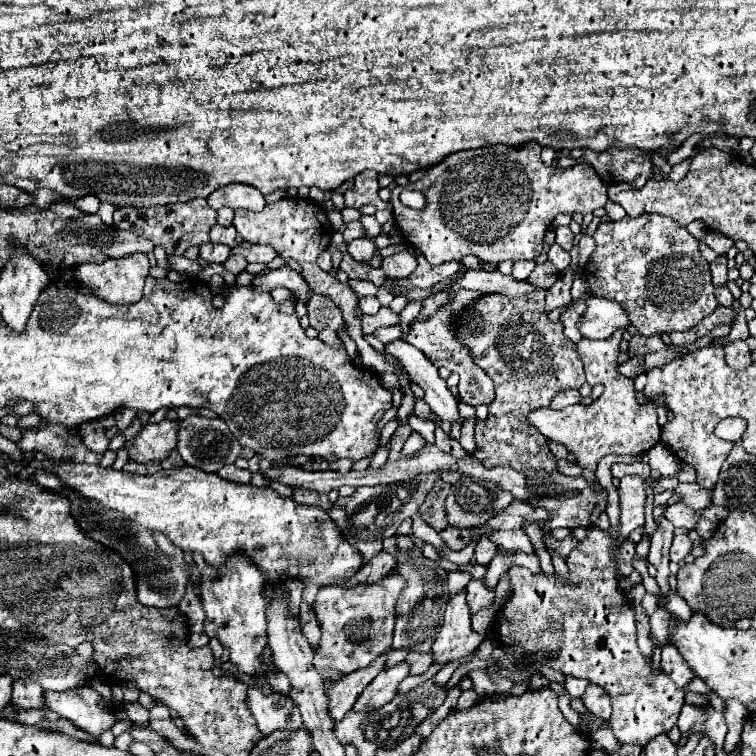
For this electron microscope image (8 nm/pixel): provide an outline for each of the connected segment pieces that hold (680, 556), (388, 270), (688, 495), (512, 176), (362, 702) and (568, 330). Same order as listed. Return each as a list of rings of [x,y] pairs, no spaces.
[[[685,533],[675,535],[673,545],[671,545],[671,561],[675,561],[675,563],[683,561],[691,553],[691,549],[693,549],[693,543],[691,543],[689,535],[685,535]]]
[[[409,251],[385,257],[381,265],[381,269],[389,279],[405,279],[415,271],[415,267],[417,267],[417,257]]]
[[[679,483],[675,495],[681,495],[683,501],[685,501],[691,509],[701,511],[701,509],[711,507],[713,489],[705,489],[705,487],[701,487],[701,485],[697,485],[697,483]]]
[[[537,141],[523,147],[493,145],[453,153],[445,161],[429,167],[413,189],[423,191],[427,197],[423,211],[401,205],[401,187],[391,191],[389,201],[403,239],[421,249],[433,265],[453,259],[461,261],[469,253],[485,263],[535,259],[543,251],[543,237],[555,215],[585,215],[607,203],[607,185],[589,163],[577,163],[567,169],[545,165]]]
[[[397,663],[391,669],[381,671],[361,693],[355,703],[355,711],[367,711],[371,707],[381,707],[397,695],[397,685],[409,675],[409,663]]]
[[[577,301],[575,305],[567,307],[567,311],[561,315],[561,321],[565,325],[565,335],[577,343],[581,339],[585,339],[579,331],[579,321],[581,321],[581,313],[585,313],[585,301]]]

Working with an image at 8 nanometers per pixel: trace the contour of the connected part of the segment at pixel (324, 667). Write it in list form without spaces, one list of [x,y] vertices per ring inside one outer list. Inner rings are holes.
[[[389,573],[383,581],[373,585],[357,585],[351,589],[323,587],[313,605],[323,633],[313,663],[317,671],[349,675],[351,671],[365,669],[375,657],[387,653],[393,641],[395,605],[403,589],[405,579],[397,573]]]

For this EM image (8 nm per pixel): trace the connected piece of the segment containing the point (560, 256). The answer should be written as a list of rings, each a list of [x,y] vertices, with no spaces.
[[[553,243],[547,253],[549,253],[549,261],[551,261],[559,271],[565,271],[565,269],[569,267],[571,255],[569,255],[565,249],[561,249],[557,243]]]

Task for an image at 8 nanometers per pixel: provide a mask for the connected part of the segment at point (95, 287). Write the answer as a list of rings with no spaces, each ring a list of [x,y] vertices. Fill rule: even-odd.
[[[133,253],[129,257],[121,259],[107,259],[105,263],[85,263],[75,269],[75,277],[79,277],[83,287],[89,287],[97,297],[115,303],[115,305],[127,305],[135,303],[143,295],[143,283],[149,273],[149,259],[143,253]]]

